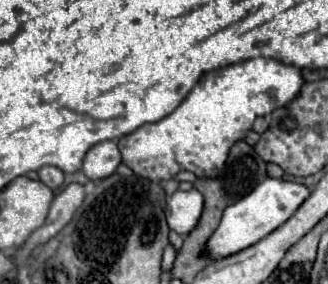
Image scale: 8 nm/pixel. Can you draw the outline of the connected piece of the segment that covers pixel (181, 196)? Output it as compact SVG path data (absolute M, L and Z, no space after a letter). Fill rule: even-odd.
M197 189L175 191L169 197L165 209L169 229L179 235L189 233L197 225L201 217L201 209L203 209L203 195Z

